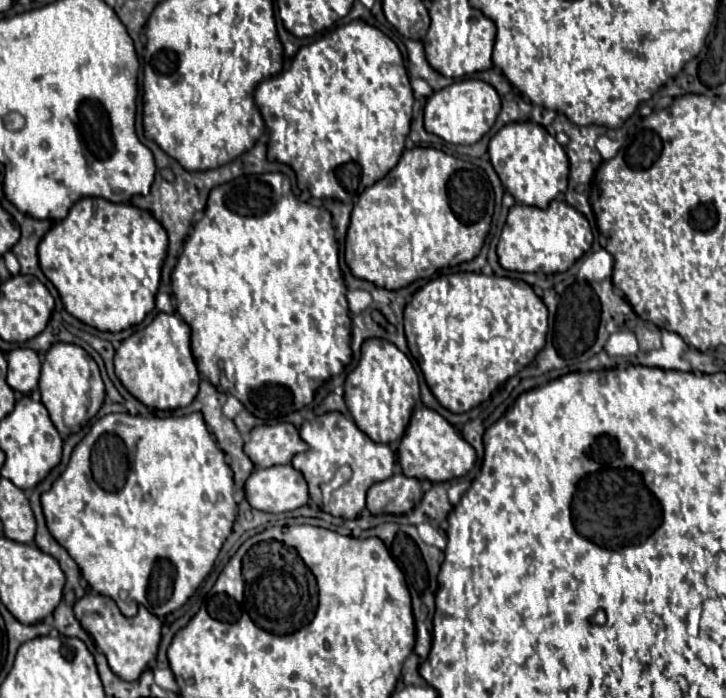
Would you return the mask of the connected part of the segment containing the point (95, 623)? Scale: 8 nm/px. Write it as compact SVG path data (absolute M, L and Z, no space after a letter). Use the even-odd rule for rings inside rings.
M89 592L81 600L77 600L73 608L75 616L81 620L83 628L95 638L95 644L101 648L111 670L115 670L119 678L133 682L155 660L157 646L161 640L161 620L155 614L151 614L145 606L139 606L139 612L127 618L119 612L113 598Z

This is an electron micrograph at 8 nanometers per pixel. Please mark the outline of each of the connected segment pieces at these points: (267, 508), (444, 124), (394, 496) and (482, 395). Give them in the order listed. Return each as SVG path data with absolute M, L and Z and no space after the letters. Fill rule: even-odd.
M291 464L253 470L245 482L245 494L255 510L273 514L295 510L309 500L307 482Z
M467 78L431 94L425 104L425 130L451 144L475 144L491 130L499 110L501 98L497 90L483 80Z
M393 474L391 478L369 488L366 508L371 514L405 514L413 510L421 502L421 498L423 490L417 478Z
M481 272L441 274L419 288L405 306L405 336L413 358L425 376L427 386L435 398L449 412L467 412L485 402L491 392L507 378L525 368L535 354L545 346L547 334L547 306L523 280L505 276L485 276Z

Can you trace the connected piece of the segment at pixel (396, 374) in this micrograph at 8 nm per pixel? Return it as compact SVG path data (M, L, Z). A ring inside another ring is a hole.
M369 338L361 346L361 360L345 380L345 402L359 426L373 442L393 444L403 436L411 410L419 400L417 372L409 358L391 342Z

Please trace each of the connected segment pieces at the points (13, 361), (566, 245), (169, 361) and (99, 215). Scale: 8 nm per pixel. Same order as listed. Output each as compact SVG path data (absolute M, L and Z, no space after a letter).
M15 348L7 354L7 384L23 394L29 394L33 388L37 388L39 382L39 370L41 360L35 350L31 348Z
M553 200L545 210L527 204L515 204L509 210L507 226L511 230L501 232L497 256L503 268L517 272L565 272L591 248L593 242L587 218L563 200Z
M159 312L149 326L125 338L115 352L115 374L119 376L121 384L149 408L175 410L189 406L201 380L191 354L189 336L191 328L177 312Z
M81 198L67 218L55 222L39 244L39 264L43 274L55 284L65 310L81 322L107 332L121 332L139 324L155 306L155 292L161 268L167 258L167 232L149 210L133 204L115 204L105 198Z

